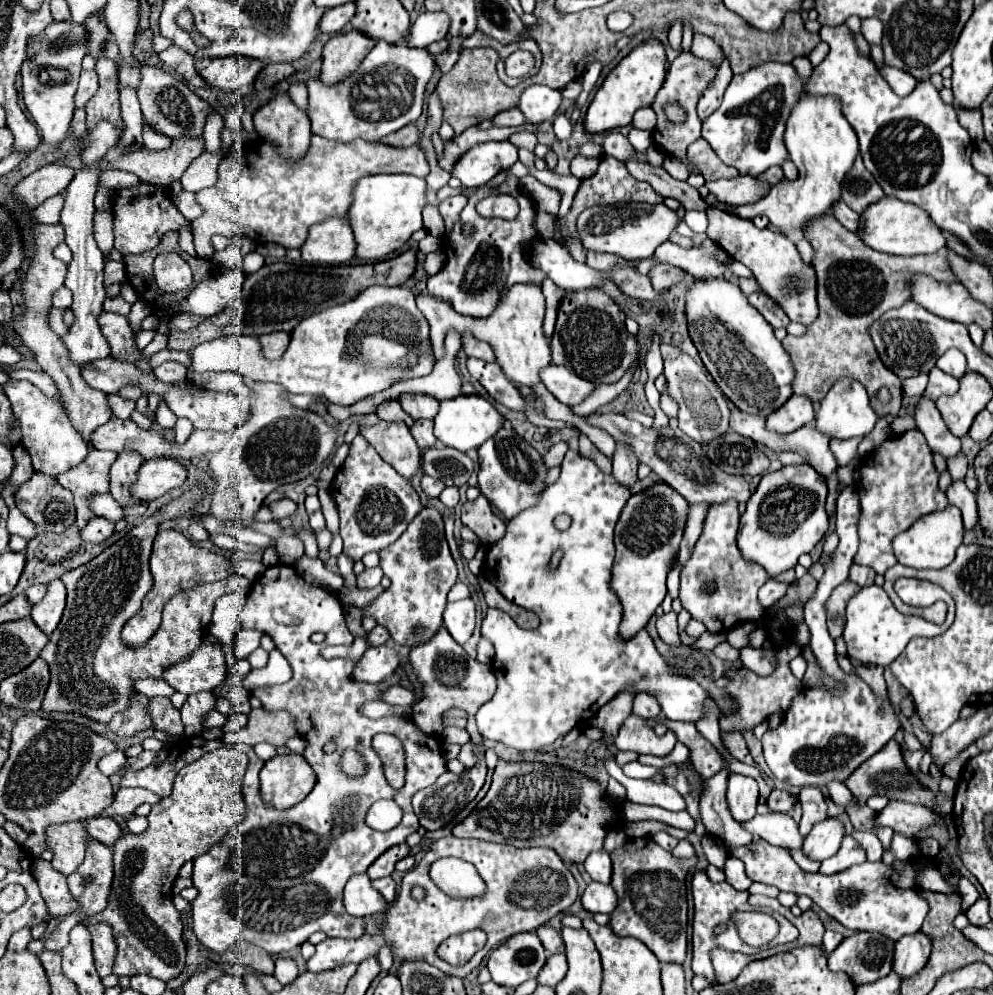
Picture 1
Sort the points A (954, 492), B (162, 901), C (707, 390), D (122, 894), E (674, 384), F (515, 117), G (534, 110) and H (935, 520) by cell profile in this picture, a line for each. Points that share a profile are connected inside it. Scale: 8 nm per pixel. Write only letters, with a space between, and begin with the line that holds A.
A
B D
C E
F
G
H

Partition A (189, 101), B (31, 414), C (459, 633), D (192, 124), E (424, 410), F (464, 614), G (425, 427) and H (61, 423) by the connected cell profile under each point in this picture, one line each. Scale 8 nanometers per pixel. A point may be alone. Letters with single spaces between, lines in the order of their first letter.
A D
B H
C F
E
G

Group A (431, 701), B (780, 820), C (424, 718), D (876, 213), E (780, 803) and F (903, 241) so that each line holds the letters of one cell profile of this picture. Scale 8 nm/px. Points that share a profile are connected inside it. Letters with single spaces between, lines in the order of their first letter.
A C
B
D F
E

